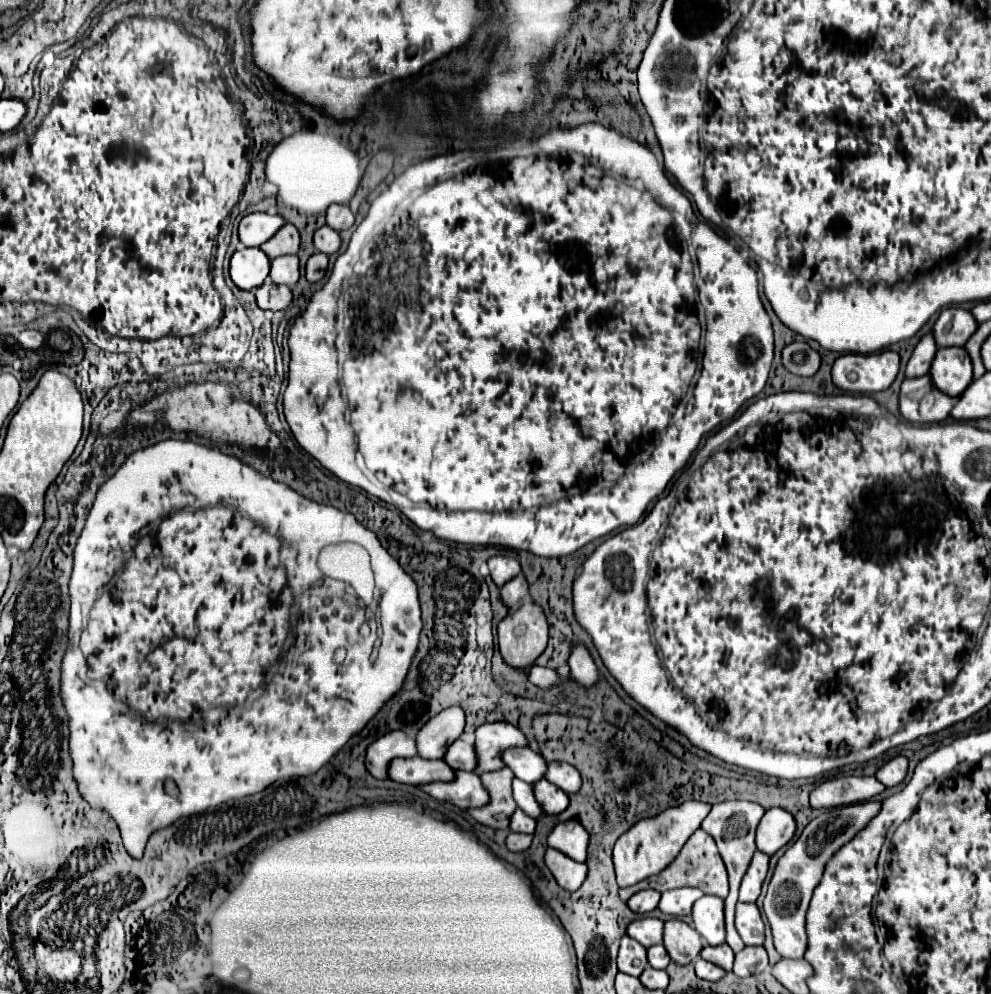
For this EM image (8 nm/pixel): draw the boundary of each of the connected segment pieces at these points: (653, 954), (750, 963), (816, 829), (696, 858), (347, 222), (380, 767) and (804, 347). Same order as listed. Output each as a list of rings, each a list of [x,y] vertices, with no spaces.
[[[656,945],[656,947],[650,947],[650,949],[648,949],[648,963],[650,963],[650,967],[654,967],[654,969],[666,969],[666,967],[668,967],[670,957],[668,957],[664,945]]]
[[[744,947],[740,953],[736,953],[734,959],[734,973],[740,977],[748,977],[754,973],[762,973],[770,969],[768,965],[768,953],[764,947]]]
[[[864,801],[844,807],[834,807],[812,819],[802,835],[792,843],[792,847],[786,849],[786,853],[780,857],[776,871],[770,879],[768,893],[764,897],[764,913],[770,921],[772,935],[774,935],[774,947],[782,957],[788,959],[800,959],[806,951],[806,911],[812,897],[812,891],[822,879],[824,865],[830,861],[830,857],[848,841],[854,839],[858,831],[862,831],[880,811],[880,801]]]
[[[696,829],[692,833],[692,837],[686,841],[686,845],[682,847],[682,851],[678,853],[678,857],[664,869],[660,871],[658,875],[652,875],[636,885],[630,885],[630,887],[622,887],[620,889],[620,899],[622,901],[628,901],[634,893],[642,891],[642,889],[656,889],[656,891],[666,891],[666,889],[676,889],[676,887],[698,887],[702,889],[706,895],[718,895],[722,899],[726,899],[728,895],[728,875],[726,875],[726,867],[724,867],[724,861],[718,853],[718,847],[714,843],[714,839],[704,831],[704,829]]]
[[[330,205],[326,211],[326,223],[334,231],[350,229],[354,225],[354,213],[348,209],[348,205]]]
[[[392,731],[374,741],[366,751],[366,767],[376,779],[388,777],[388,767],[394,757],[414,757],[416,741],[404,731]]]
[[[796,341],[784,347],[782,363],[794,375],[814,375],[820,367],[820,355],[808,343]]]

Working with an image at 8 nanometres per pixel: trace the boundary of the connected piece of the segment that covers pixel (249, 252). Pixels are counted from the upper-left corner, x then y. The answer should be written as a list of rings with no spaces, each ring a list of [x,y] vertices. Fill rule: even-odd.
[[[238,249],[230,259],[230,279],[238,289],[254,289],[264,283],[270,261],[260,249]]]

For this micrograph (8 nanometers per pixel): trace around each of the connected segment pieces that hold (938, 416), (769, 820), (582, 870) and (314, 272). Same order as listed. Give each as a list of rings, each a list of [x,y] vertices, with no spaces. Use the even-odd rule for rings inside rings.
[[[930,375],[904,379],[900,391],[900,413],[912,423],[944,421],[958,397],[950,397],[934,387]]]
[[[768,809],[756,831],[756,845],[762,853],[774,855],[796,831],[796,821],[786,809]]]
[[[556,849],[546,851],[546,863],[560,887],[564,887],[566,891],[578,891],[588,873],[586,863],[578,863]]]
[[[314,253],[314,255],[308,259],[308,263],[306,263],[306,279],[308,279],[310,283],[320,281],[320,279],[324,277],[324,273],[326,273],[326,267],[328,267],[328,255],[324,255],[324,253]]]

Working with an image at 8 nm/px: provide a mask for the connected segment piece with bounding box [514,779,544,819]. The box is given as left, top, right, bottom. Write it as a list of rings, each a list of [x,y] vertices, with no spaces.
[[[514,779],[514,799],[516,799],[518,807],[520,807],[526,815],[530,815],[530,817],[534,817],[534,819],[540,819],[540,817],[544,815],[544,809],[542,809],[540,803],[536,801],[534,789],[532,789],[530,783],[524,783],[524,781],[520,781],[520,779]]]

